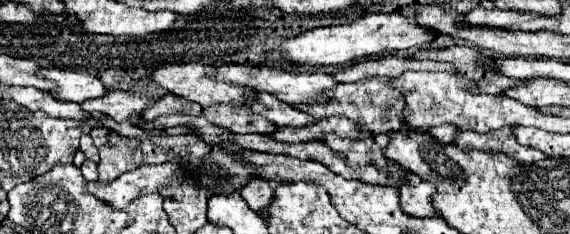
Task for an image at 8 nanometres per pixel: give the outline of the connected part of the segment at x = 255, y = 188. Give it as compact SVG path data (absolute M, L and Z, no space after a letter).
M252 181L252 185L246 185L246 189L240 189L240 195L248 203L248 207L256 213L262 213L274 199L274 191L268 181Z

